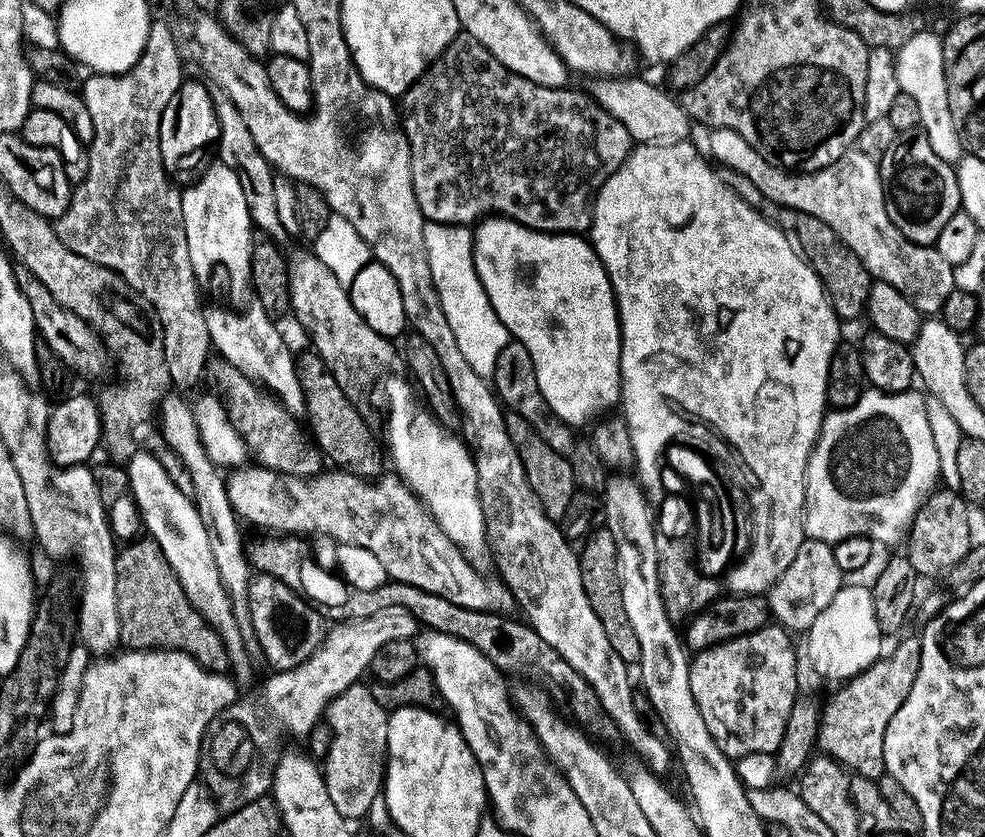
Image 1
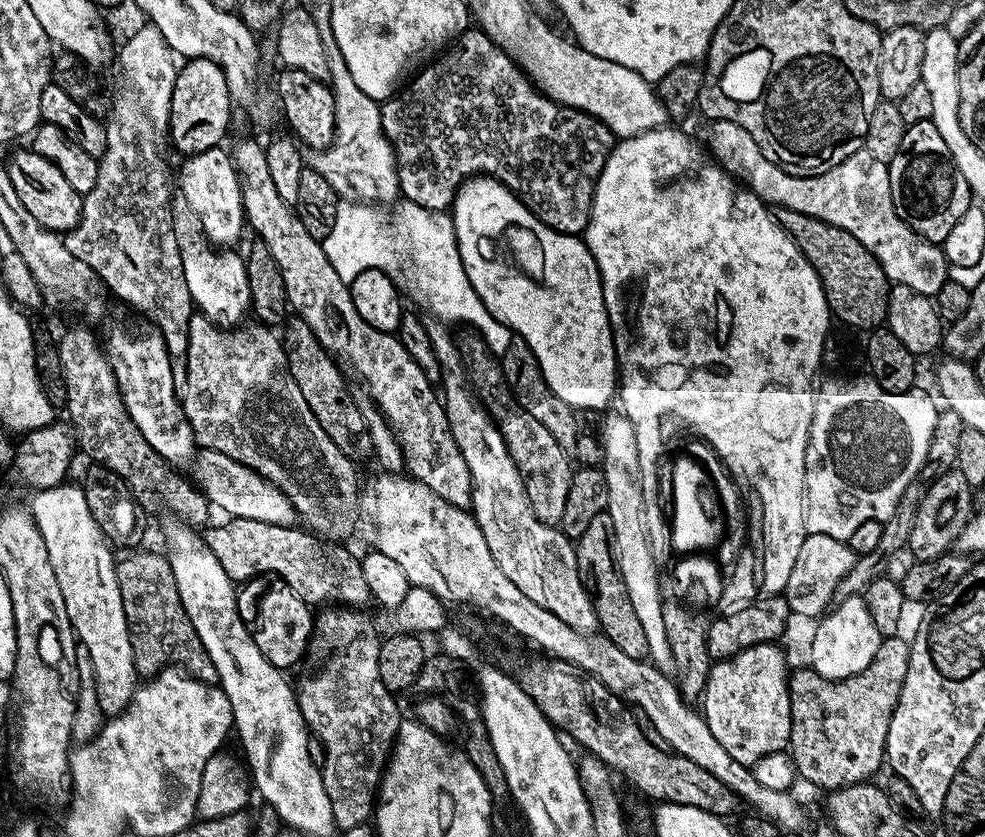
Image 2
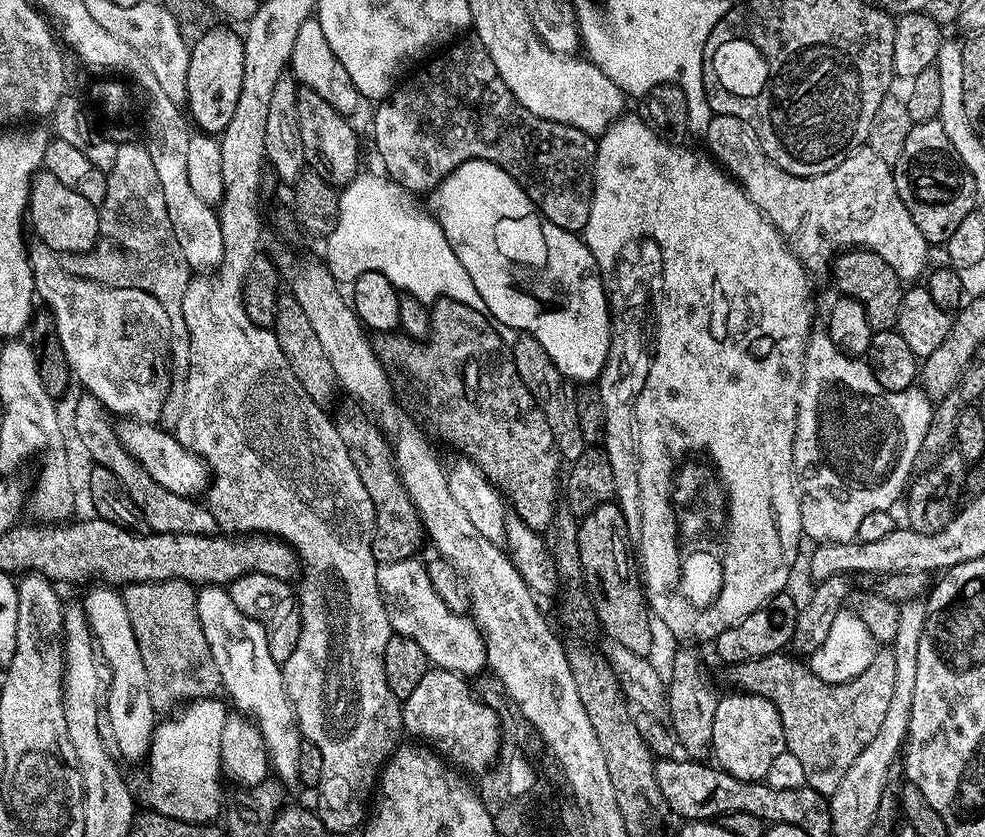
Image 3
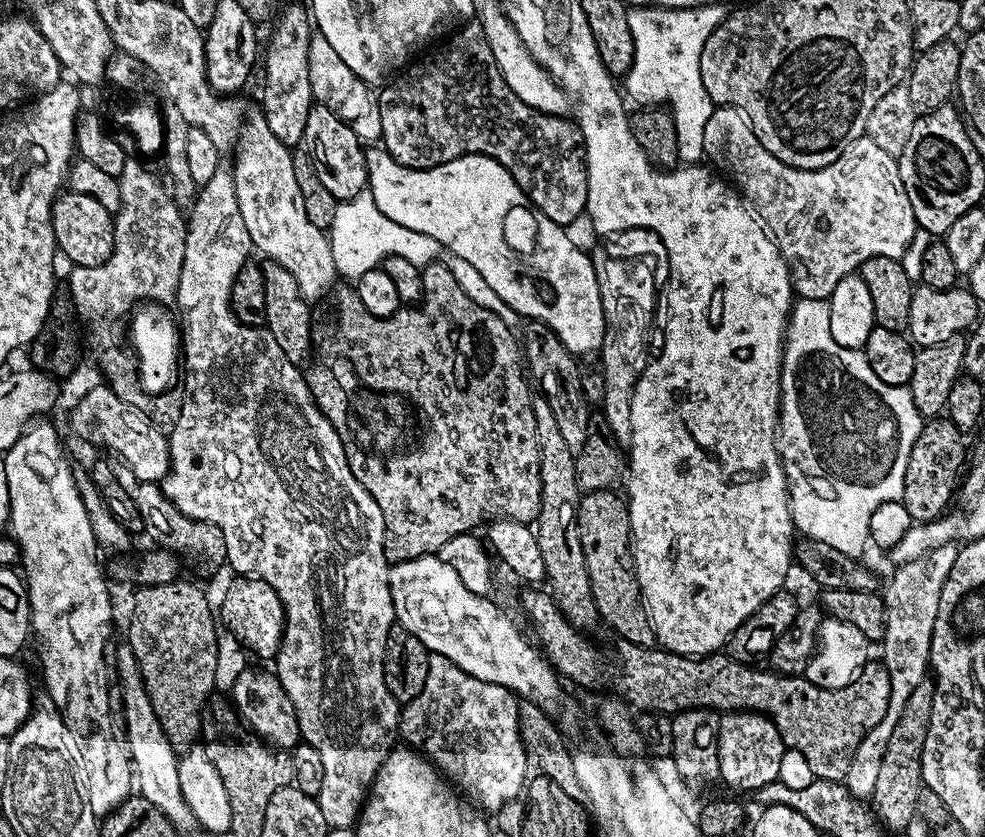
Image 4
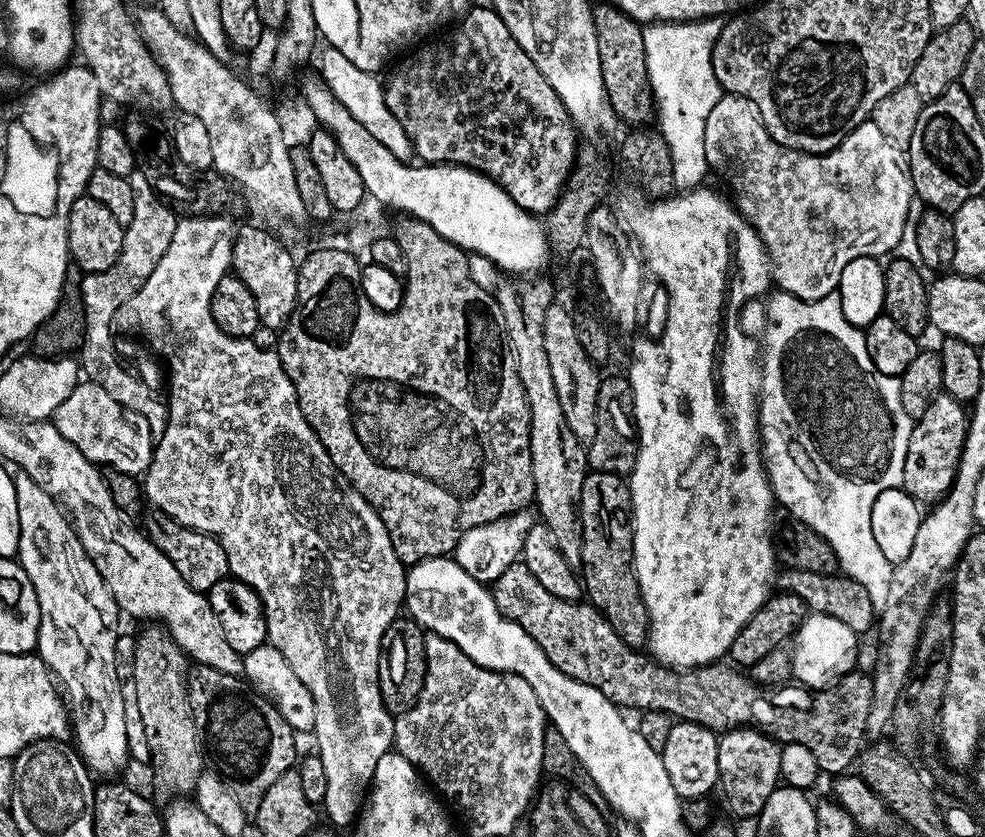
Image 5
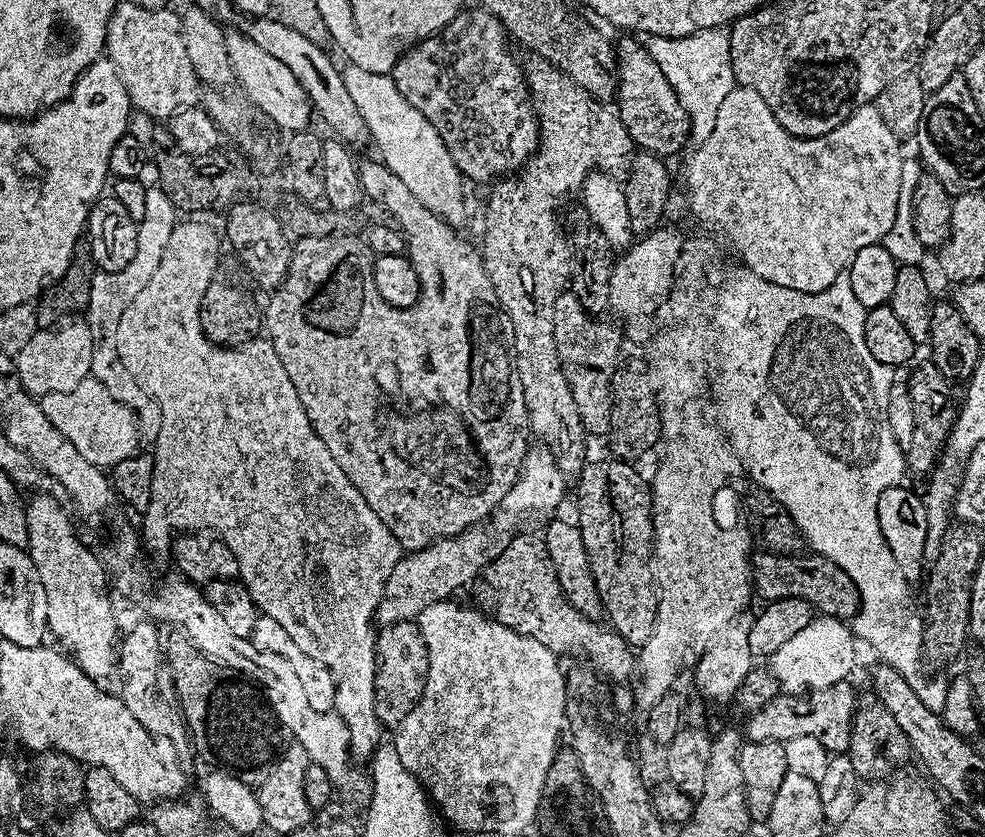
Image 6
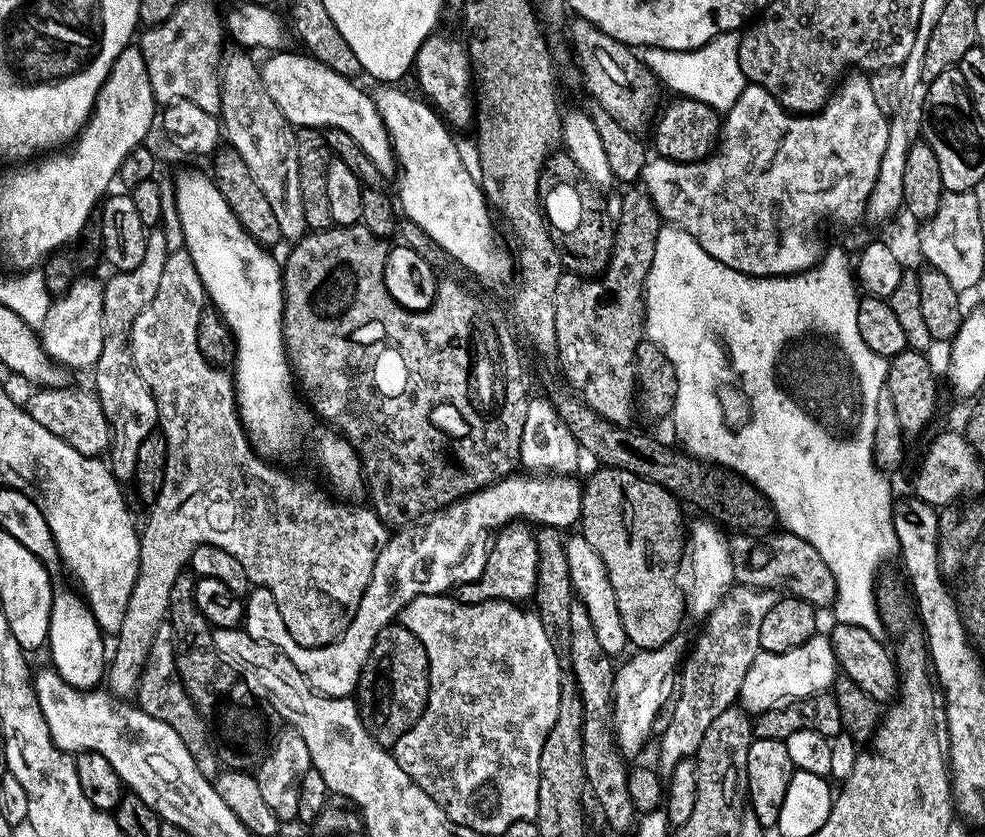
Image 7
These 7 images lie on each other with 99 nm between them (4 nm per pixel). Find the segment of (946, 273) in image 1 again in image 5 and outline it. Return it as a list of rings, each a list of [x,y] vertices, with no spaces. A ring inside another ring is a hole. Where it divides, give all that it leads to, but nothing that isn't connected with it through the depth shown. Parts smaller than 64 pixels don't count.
[[[724,94],[714,106],[714,110],[710,110],[710,118],[706,118],[706,138],[704,141],[706,142],[706,162],[709,169],[713,173],[717,172],[732,187],[733,193],[731,192],[731,195],[734,197],[734,206],[752,223],[768,252],[768,259],[771,261],[770,276],[779,291],[789,292],[803,300],[826,298],[826,294],[839,289],[842,270],[846,270],[846,262],[854,262],[854,258],[862,258],[863,256],[884,258],[892,254],[887,254],[887,252],[892,252],[899,246],[900,239],[904,236],[904,227],[908,224],[908,211],[912,208],[912,200],[914,201],[912,175],[908,169],[907,155],[895,144],[892,144],[890,138],[886,138],[886,134],[882,134],[882,130],[878,130],[878,126],[871,118],[858,125],[834,150],[824,152],[821,156],[794,154],[789,148],[783,148],[778,142],[774,142],[774,138],[770,138],[766,126],[760,121],[760,115],[754,102],[741,96]]]

